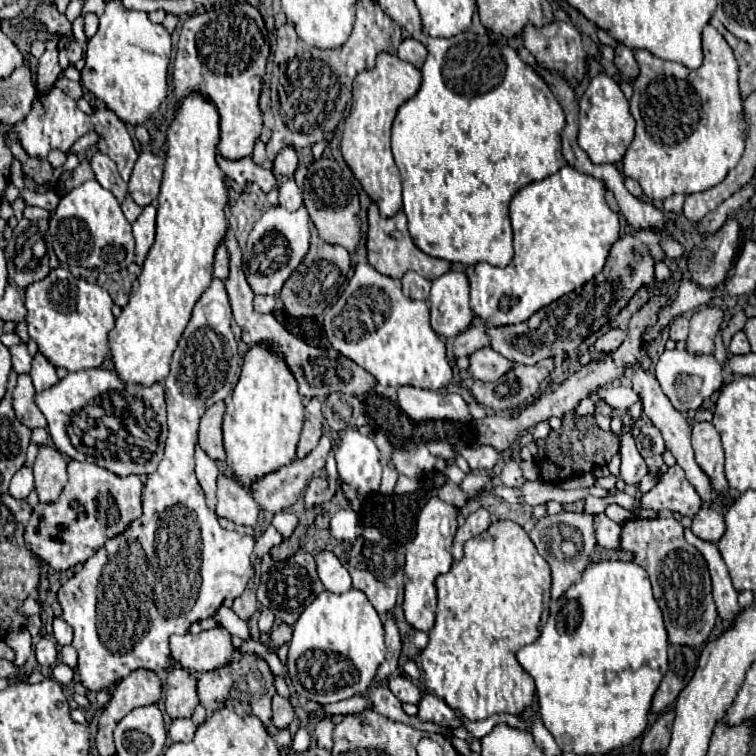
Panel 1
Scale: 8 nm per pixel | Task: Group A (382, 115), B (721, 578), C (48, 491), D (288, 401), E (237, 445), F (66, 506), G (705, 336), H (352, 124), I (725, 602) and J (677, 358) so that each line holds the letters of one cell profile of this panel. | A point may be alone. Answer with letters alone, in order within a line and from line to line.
A H
B I
C
D E
F
G
J

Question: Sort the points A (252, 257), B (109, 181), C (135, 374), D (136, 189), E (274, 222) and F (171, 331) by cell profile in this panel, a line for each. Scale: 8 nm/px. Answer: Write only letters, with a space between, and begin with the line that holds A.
A E
B
C F
D

